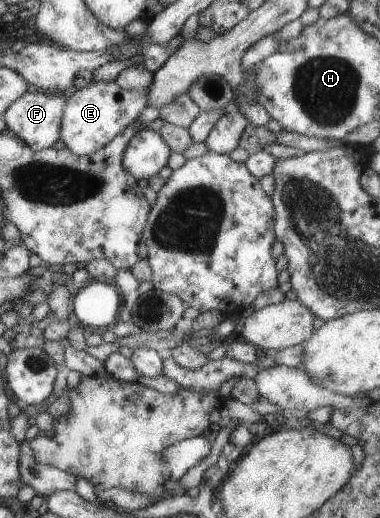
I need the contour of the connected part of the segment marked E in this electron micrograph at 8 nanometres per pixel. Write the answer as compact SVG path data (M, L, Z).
M92 81L89 85L71 89L66 93L59 139L75 155L89 155L109 143L121 130L136 121L146 106L145 90L121 89L114 82Z

